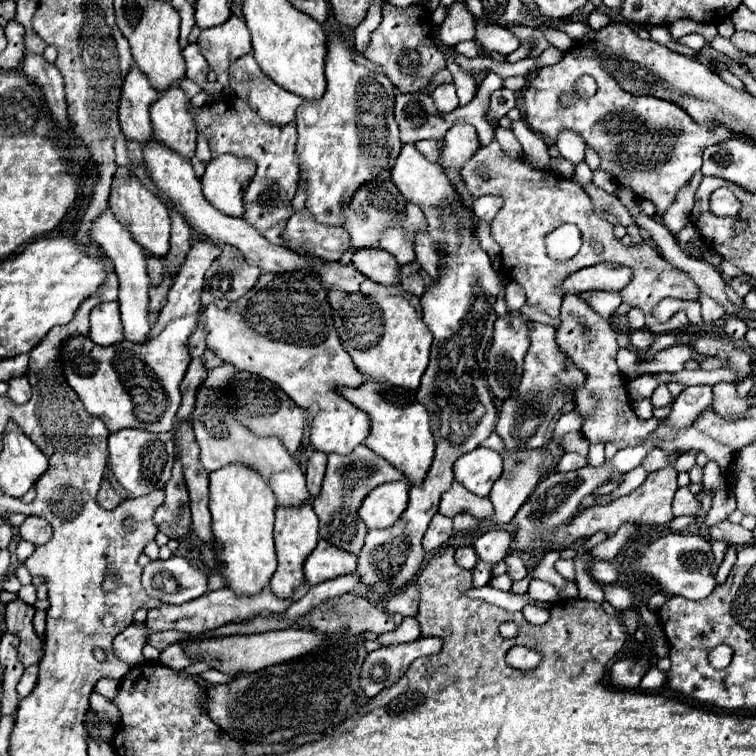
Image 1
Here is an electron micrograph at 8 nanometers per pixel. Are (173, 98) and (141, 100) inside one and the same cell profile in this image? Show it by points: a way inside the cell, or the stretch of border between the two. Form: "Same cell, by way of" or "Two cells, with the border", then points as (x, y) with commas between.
Two cells, with the border (153, 138), (154, 134), (150, 119), (150, 109), (152, 103), (156, 101), (158, 97), (160, 97), (160, 93)

